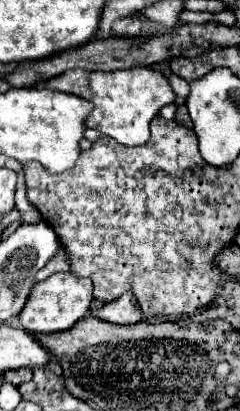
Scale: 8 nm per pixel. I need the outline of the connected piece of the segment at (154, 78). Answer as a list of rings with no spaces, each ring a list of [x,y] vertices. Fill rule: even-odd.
[[[132,67],[124,71],[86,71],[86,69],[72,69],[62,73],[60,77],[52,77],[36,87],[64,91],[78,97],[84,97],[94,103],[94,111],[88,115],[86,125],[98,129],[100,133],[116,139],[122,145],[144,145],[150,137],[150,121],[158,115],[158,111],[174,103],[176,93],[170,87],[168,79],[152,69],[152,67]]]

